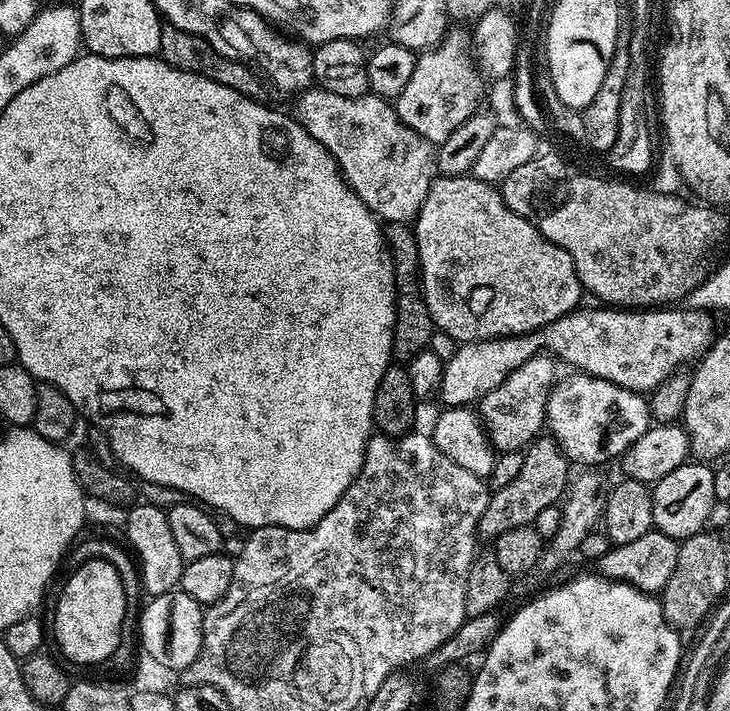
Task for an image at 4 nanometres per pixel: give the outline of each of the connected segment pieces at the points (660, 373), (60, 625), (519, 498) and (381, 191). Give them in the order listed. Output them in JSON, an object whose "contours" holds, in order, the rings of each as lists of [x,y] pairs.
{"contours":[[[[596,306],[600,308],[584,308],[567,312],[562,318],[547,324],[538,332],[527,332],[521,336],[499,336],[497,340],[469,340],[457,347],[454,358],[444,361],[444,373],[440,376],[438,385],[438,397],[441,405],[448,408],[462,408],[475,405],[490,390],[502,386],[506,378],[522,362],[526,362],[532,356],[541,355],[540,348],[545,344],[547,351],[553,357],[565,360],[573,364],[573,369],[589,376],[597,376],[603,380],[614,382],[623,388],[629,388],[632,392],[641,394],[651,393],[662,381],[675,371],[676,368],[685,365],[686,360],[699,358],[712,346],[714,331],[712,332],[713,317],[707,312],[687,306],[660,306],[655,310],[621,310],[616,306]]],[[[85,560],[75,571],[56,600],[56,613],[52,616],[52,624],[50,620],[50,628],[56,631],[59,655],[65,661],[103,665],[115,654],[124,629],[124,615],[129,603],[124,597],[122,578],[105,560]]],[[[541,434],[523,449],[522,470],[510,486],[495,489],[488,497],[488,505],[480,519],[478,529],[481,537],[495,538],[514,530],[514,526],[535,525],[538,514],[546,506],[560,504],[570,479],[570,461],[564,454],[559,441],[548,434]]],[[[309,86],[296,98],[294,119],[336,160],[340,175],[373,216],[384,222],[415,221],[434,179],[433,145],[403,124],[395,107],[381,96],[342,98]]]]}

